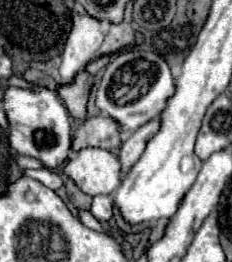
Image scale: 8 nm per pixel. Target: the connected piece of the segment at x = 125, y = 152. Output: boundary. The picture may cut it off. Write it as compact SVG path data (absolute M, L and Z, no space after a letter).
M158 118L150 120L148 124L140 126L136 132L132 132L120 146L120 154L118 154L118 162L122 166L122 174L130 172L130 168L138 162L138 158L142 156L146 142L150 140L150 136L154 136L158 132Z

